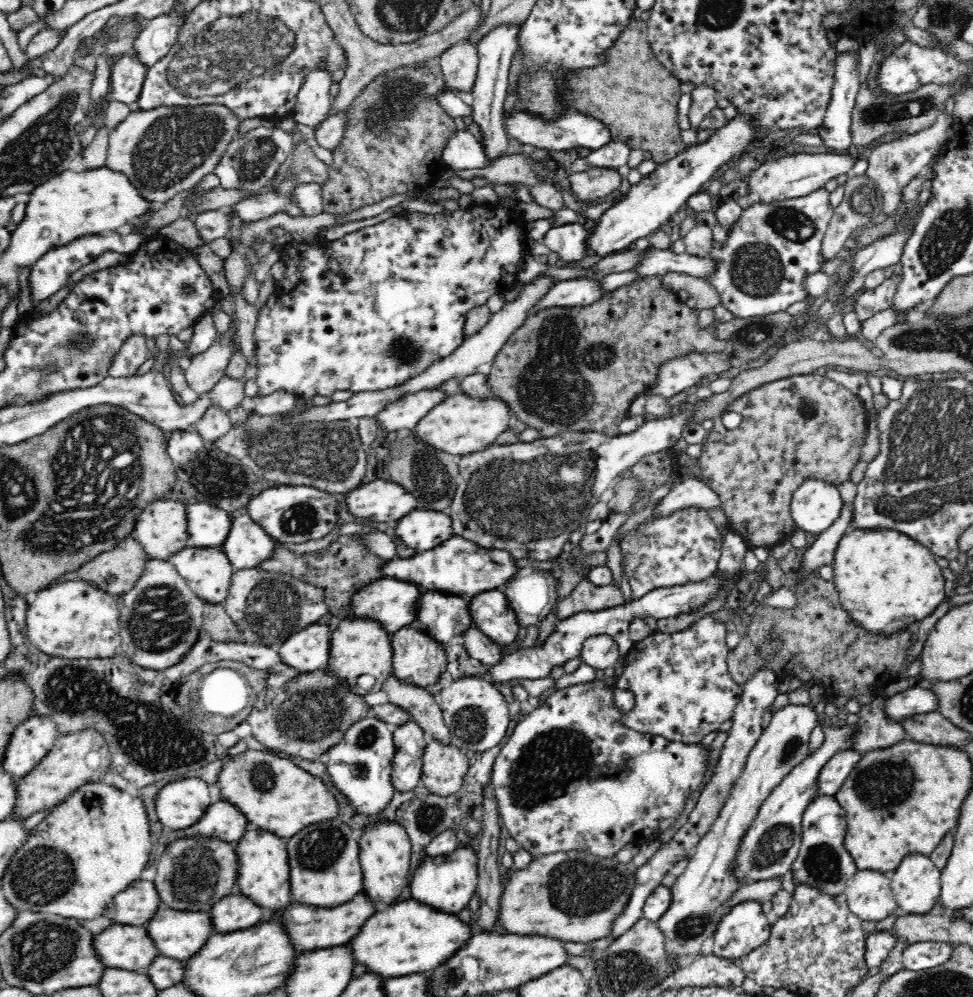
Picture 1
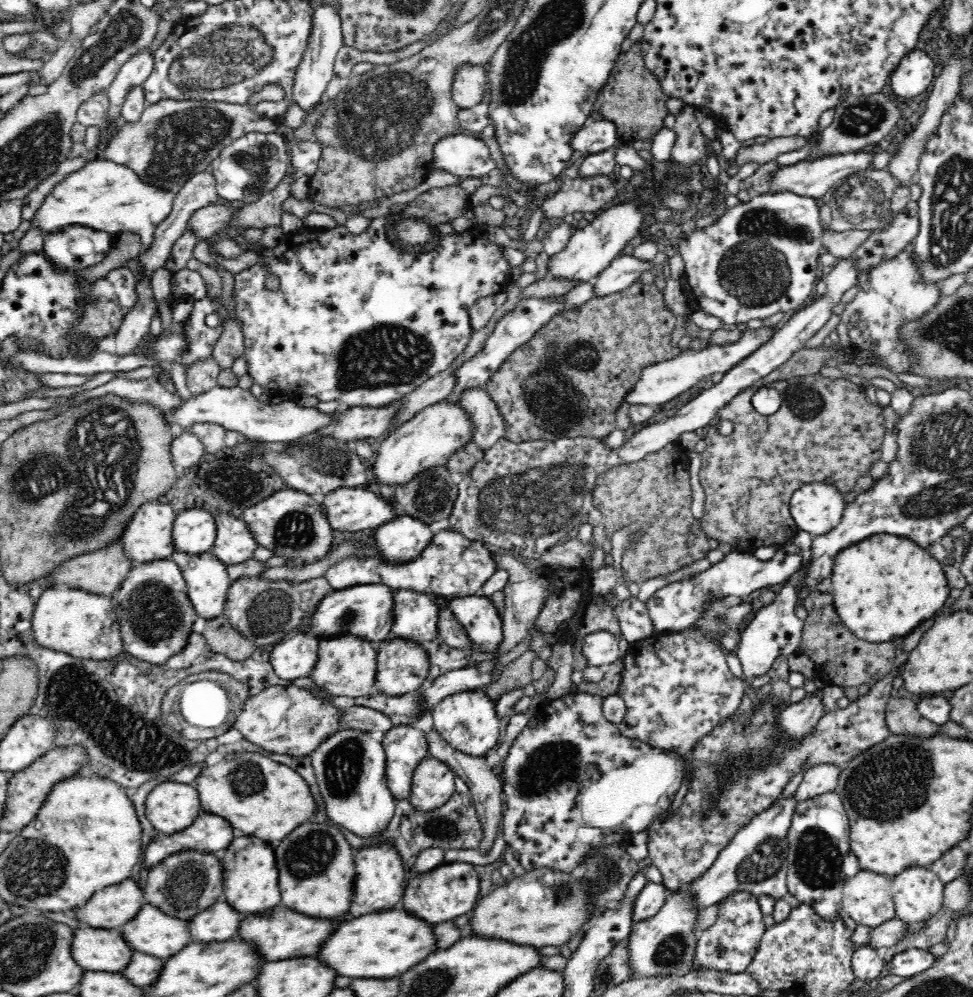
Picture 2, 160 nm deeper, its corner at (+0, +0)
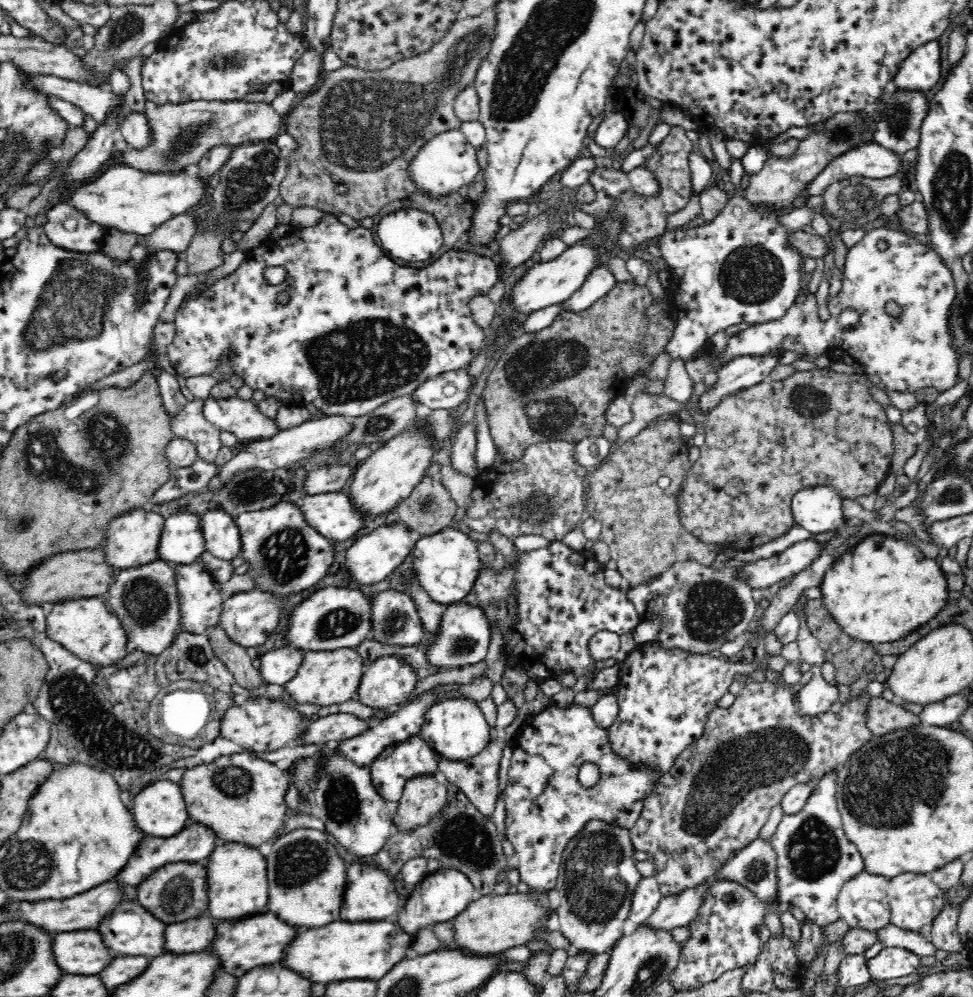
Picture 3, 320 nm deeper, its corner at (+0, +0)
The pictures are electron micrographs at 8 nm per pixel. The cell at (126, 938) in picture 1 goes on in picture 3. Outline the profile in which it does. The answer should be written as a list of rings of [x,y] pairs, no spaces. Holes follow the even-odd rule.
[[[96,930],[59,932],[55,936],[56,961],[66,974],[98,975],[114,958],[102,940],[103,934]]]

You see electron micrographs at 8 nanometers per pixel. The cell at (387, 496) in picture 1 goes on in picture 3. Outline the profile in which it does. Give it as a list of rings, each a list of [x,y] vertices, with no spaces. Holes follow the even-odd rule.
[[[340,491],[307,495],[300,507],[310,525],[333,542],[352,538],[368,522],[368,515],[354,505],[350,495]]]

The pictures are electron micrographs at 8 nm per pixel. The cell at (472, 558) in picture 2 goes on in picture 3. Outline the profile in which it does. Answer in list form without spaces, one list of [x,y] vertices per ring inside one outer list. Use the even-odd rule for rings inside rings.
[[[458,524],[440,529],[431,535],[419,537],[412,550],[412,574],[415,580],[430,595],[432,600],[450,604],[462,601],[474,589],[480,578],[484,556],[478,549],[478,542],[468,537],[467,532]]]

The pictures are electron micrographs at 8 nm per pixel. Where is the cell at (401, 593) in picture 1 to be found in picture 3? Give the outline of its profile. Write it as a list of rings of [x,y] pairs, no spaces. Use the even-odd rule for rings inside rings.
[[[328,586],[311,593],[294,610],[292,626],[286,632],[287,644],[298,645],[304,652],[356,647],[368,640],[368,636],[372,634],[372,626],[372,598],[355,587]]]

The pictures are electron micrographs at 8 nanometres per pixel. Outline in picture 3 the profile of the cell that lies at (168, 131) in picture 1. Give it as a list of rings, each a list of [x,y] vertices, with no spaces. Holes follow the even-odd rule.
[[[147,100],[144,106],[149,128],[149,143],[143,147],[128,145],[114,160],[142,172],[159,172],[172,175],[196,165],[216,146],[235,147],[250,141],[275,138],[282,132],[283,119],[264,102],[188,100],[154,103]]]

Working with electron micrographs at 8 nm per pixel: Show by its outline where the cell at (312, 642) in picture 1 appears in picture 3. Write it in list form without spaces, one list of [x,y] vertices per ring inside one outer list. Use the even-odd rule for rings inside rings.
[[[285,644],[276,650],[268,650],[261,657],[261,676],[264,682],[286,685],[299,674],[305,652],[298,645]]]

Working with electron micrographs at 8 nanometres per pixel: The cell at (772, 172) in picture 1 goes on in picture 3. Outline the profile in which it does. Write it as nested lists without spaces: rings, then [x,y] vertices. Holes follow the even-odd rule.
[[[876,142],[853,148],[831,160],[803,192],[803,198],[823,196],[830,184],[850,178],[850,176],[866,176],[867,178],[886,178],[900,174],[910,167],[904,163],[902,156],[888,152]]]

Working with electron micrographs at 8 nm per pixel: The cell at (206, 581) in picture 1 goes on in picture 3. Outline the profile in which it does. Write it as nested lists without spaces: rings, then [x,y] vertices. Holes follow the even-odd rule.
[[[196,561],[190,564],[174,564],[178,596],[180,599],[180,611],[182,611],[182,625],[184,630],[199,634],[209,630],[211,626],[219,624],[224,596],[222,595],[222,583],[218,581],[214,573],[208,571],[206,561]]]

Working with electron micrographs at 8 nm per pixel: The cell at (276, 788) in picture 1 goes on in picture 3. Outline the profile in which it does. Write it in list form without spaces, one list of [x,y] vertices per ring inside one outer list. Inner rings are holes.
[[[251,752],[221,755],[210,763],[196,766],[184,774],[182,790],[188,802],[188,814],[202,824],[210,824],[222,842],[242,841],[253,847],[270,843],[282,835],[282,826],[289,814],[286,794],[290,788],[290,775],[280,764],[268,762],[261,755]]]

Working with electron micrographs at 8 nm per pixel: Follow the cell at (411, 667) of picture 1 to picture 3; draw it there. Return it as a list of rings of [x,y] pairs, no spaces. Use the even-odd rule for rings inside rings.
[[[382,656],[366,668],[358,702],[386,709],[404,703],[419,682],[417,669],[400,656]]]

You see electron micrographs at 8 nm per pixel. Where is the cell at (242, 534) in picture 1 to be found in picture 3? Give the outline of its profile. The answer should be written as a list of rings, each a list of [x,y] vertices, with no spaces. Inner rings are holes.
[[[206,512],[200,518],[206,550],[216,558],[234,560],[242,554],[242,535],[235,517],[228,512]]]

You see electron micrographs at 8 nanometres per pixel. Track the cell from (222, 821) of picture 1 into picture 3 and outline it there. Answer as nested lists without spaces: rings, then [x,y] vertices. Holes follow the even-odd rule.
[[[204,824],[187,826],[178,834],[170,836],[170,838],[154,838],[154,836],[146,834],[140,842],[140,852],[136,852],[136,856],[132,856],[132,860],[128,862],[128,868],[124,868],[124,872],[120,872],[120,880],[126,882],[126,884],[140,884],[157,868],[172,861],[199,861],[205,863],[214,852],[214,848],[222,843],[220,837],[216,835],[216,831],[210,826],[204,826]]]

